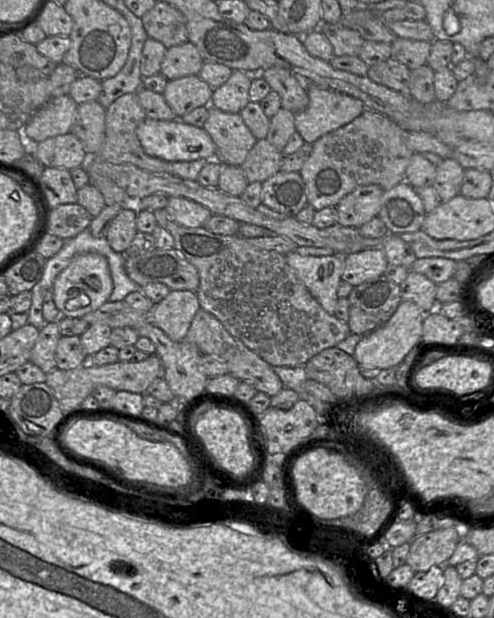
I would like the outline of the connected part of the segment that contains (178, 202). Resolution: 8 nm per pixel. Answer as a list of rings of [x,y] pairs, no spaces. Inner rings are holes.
[[[169,197],[165,210],[174,222],[186,228],[202,227],[212,216],[208,208],[184,197]]]

